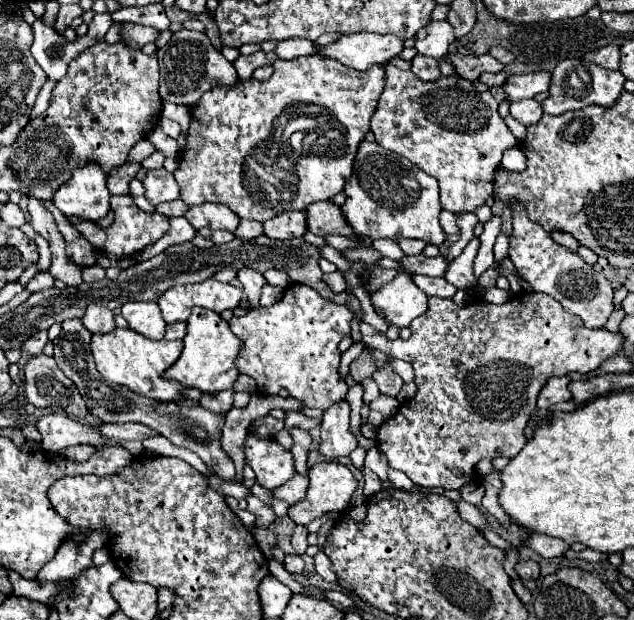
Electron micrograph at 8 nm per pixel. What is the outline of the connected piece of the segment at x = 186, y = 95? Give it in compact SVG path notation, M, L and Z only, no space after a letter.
M179 30L163 48L157 50L157 56L161 68L159 96L163 98L163 102L173 102L181 106L195 104L203 96L203 92L215 86L215 82L223 82L223 86L233 86L237 82L237 72L233 64L211 46L205 32Z

